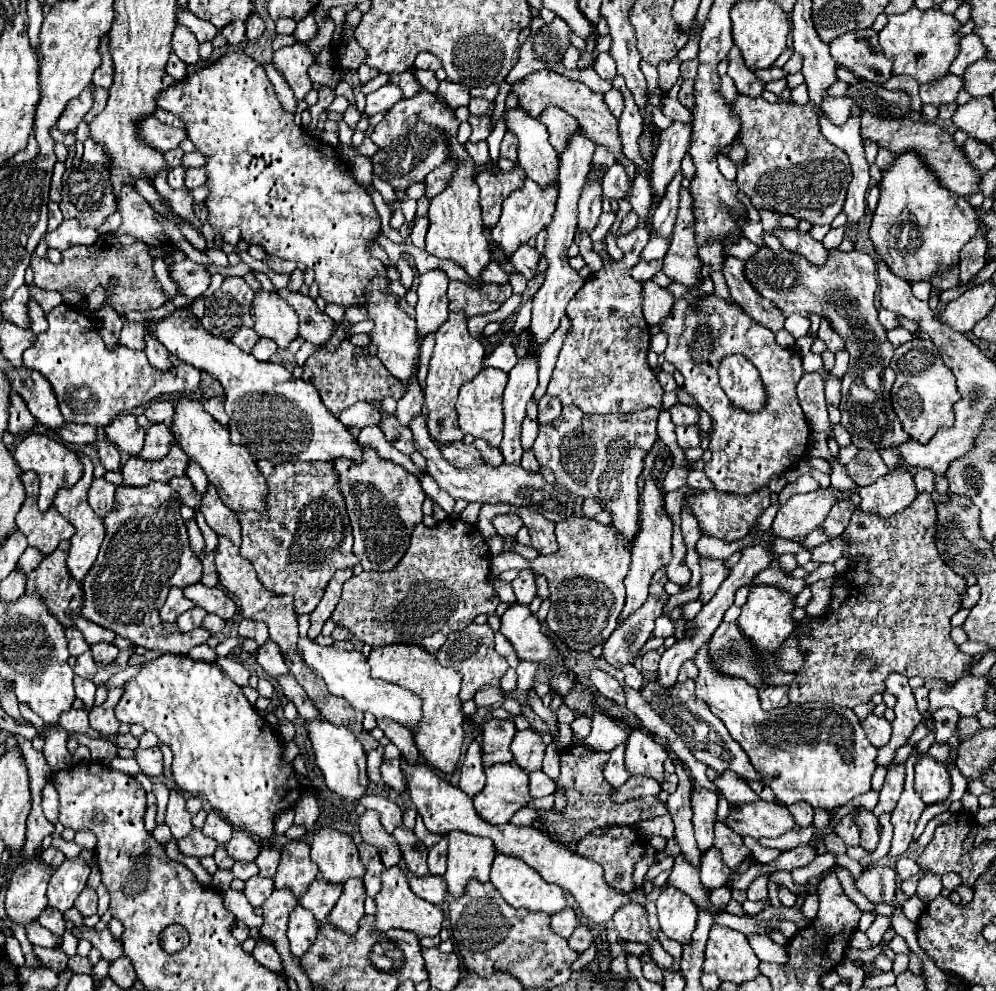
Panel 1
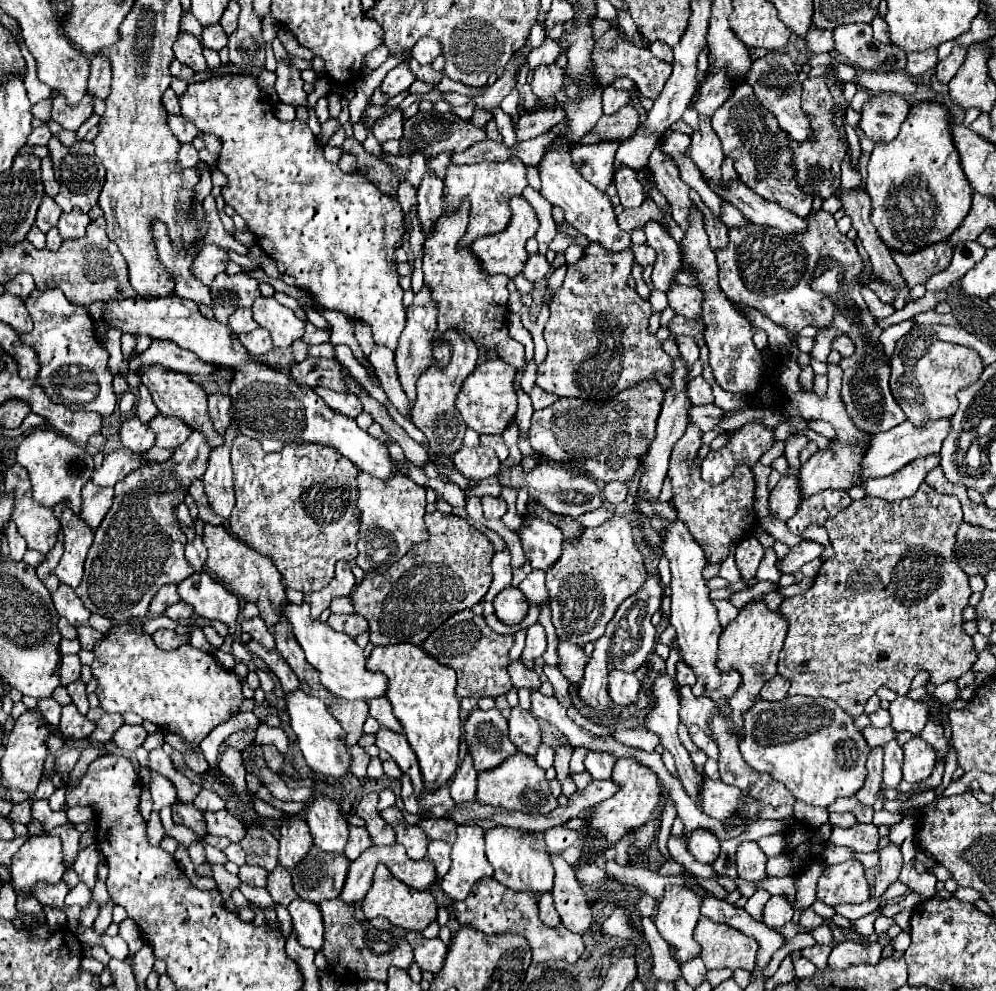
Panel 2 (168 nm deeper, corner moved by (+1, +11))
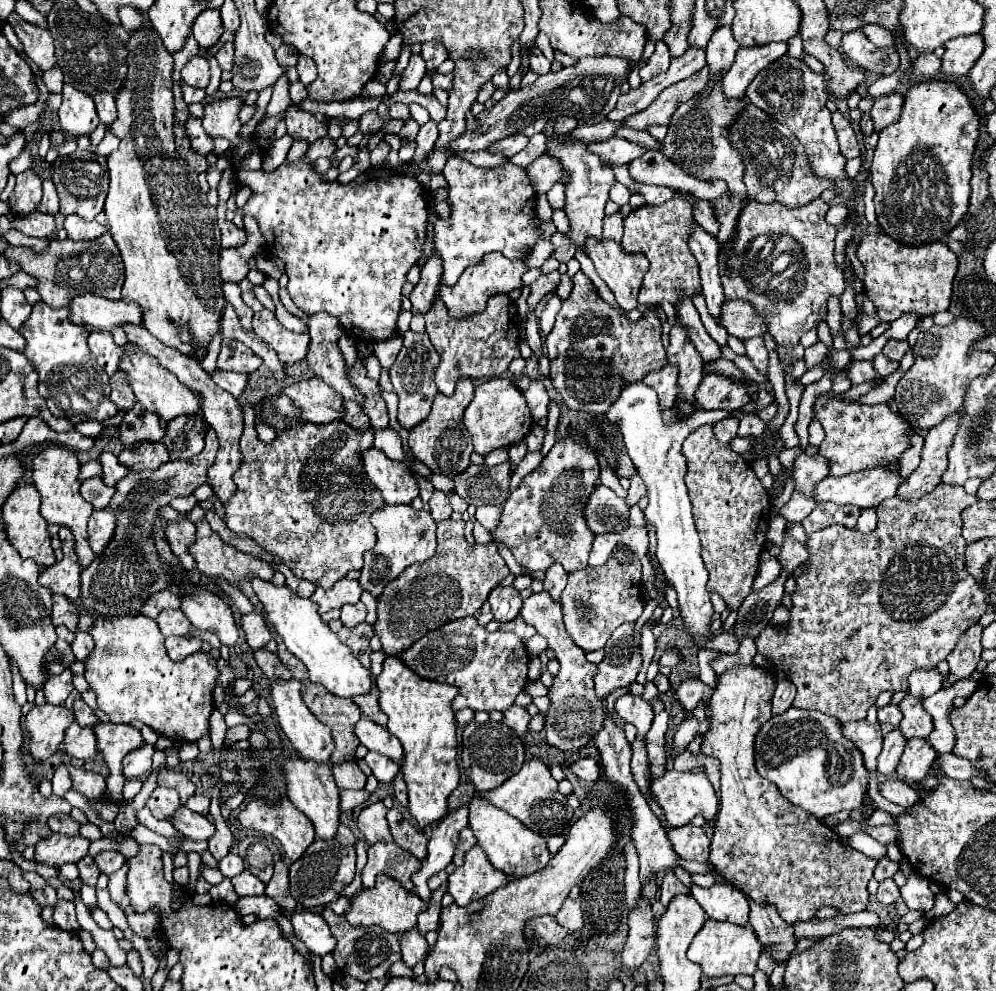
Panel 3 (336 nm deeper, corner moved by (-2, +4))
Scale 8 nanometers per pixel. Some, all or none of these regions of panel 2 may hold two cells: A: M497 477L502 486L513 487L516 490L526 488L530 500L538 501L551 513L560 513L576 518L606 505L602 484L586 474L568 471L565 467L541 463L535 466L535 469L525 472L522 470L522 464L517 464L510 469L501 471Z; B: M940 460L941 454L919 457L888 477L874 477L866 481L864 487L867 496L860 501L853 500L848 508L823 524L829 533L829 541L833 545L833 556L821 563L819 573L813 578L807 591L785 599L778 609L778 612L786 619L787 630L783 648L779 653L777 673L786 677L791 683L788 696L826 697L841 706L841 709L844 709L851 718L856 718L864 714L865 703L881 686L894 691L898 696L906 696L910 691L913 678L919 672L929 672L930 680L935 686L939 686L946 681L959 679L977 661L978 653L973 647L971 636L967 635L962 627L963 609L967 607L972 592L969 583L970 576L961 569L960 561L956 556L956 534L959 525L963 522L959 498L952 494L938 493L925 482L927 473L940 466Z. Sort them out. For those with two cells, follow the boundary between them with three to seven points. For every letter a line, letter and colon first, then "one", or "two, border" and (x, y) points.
A: one
B: two, border (924, 482), (911, 496), (896, 500), (886, 500), (878, 496), (867, 495)

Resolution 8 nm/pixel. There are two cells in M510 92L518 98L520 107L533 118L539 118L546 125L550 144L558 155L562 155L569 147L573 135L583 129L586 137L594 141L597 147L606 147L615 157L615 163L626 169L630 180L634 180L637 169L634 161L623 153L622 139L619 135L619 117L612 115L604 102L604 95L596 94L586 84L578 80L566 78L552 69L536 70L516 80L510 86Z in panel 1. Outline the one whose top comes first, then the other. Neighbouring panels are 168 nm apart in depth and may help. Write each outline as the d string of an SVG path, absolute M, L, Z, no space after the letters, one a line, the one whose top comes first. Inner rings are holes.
M551 68L530 72L528 76L516 80L510 86L510 92L518 98L520 107L526 109L533 118L539 118L539 114L549 107L560 108L574 116L574 119L581 124L580 128L586 133L586 137L594 141L597 147L606 147L607 151L615 157L615 163L624 167L628 178L634 180L637 169L634 161L629 160L629 157L623 153L622 139L619 135L619 117L612 115L604 102L604 95L596 94L583 82L566 78L553 72Z
M557 107L545 108L539 119L546 125L550 144L558 155L562 155L569 147L573 135L579 132L581 124L574 116Z

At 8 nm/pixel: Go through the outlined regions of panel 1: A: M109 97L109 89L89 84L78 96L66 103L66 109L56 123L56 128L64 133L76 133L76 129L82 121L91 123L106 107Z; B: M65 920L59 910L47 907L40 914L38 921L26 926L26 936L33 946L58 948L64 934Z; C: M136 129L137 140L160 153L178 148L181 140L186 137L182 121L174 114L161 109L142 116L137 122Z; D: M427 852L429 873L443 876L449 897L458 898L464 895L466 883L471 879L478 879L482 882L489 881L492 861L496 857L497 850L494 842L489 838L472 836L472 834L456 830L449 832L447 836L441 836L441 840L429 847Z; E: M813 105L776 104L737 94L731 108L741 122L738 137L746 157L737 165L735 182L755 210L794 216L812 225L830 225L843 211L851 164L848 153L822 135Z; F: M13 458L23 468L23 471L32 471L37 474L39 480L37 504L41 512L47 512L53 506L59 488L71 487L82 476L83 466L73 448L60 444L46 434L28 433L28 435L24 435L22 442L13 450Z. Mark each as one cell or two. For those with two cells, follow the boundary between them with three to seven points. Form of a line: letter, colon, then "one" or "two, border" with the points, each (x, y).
A: two, border (89, 86), (92, 95), (92, 105), (83, 116), (84, 120)
B: two, border (36, 921), (49, 929), (61, 939)
C: two, border (153, 113), (163, 123), (184, 129)
D: two, border (447, 836), (448, 842), (443, 875)
E: one
F: one

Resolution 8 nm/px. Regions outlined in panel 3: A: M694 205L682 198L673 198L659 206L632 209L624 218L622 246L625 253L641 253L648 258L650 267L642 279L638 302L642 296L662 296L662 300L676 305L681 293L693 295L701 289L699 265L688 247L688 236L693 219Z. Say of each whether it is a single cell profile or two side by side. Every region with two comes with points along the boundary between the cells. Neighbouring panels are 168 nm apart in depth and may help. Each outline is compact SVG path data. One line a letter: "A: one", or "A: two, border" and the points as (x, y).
A: one

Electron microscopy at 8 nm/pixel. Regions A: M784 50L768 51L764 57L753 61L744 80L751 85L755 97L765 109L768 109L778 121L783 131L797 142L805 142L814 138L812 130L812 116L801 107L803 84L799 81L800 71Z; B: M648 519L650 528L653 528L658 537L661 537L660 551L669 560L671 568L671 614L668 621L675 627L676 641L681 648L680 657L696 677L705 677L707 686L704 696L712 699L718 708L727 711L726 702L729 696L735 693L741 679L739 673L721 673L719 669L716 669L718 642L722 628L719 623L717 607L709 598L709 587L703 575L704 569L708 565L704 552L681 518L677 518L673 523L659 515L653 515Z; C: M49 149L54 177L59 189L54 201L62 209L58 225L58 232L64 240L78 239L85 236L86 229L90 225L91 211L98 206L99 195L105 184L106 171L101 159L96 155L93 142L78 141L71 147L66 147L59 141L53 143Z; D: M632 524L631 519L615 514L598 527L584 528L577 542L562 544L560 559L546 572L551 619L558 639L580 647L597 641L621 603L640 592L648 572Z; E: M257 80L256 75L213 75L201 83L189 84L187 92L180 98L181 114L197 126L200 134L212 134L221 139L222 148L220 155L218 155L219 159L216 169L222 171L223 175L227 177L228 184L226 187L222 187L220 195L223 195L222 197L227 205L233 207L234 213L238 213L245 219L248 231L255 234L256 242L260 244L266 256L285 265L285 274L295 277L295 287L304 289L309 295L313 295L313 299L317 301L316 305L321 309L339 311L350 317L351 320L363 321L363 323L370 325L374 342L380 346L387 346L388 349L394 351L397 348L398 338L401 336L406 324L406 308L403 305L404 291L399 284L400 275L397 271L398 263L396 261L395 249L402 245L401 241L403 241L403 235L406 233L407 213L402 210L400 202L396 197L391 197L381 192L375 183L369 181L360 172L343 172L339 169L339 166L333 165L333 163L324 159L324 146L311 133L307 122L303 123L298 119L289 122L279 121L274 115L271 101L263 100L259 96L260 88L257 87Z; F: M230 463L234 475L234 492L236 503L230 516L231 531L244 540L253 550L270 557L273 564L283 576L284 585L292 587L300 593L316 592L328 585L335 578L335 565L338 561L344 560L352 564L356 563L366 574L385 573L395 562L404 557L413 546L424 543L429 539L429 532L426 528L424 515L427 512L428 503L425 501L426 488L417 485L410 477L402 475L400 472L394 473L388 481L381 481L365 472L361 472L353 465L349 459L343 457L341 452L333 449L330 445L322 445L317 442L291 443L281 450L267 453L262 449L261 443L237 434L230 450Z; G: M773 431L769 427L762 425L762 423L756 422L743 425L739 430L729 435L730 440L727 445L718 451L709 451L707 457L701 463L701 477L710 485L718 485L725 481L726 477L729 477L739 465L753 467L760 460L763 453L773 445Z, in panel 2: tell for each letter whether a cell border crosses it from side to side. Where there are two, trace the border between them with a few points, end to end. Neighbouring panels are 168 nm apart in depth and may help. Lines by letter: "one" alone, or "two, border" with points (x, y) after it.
A: one
B: one
C: two, border (62, 212), (69, 212), (77, 207), (82, 212), (90, 213)
D: one
E: one
F: two, border (359, 470), (356, 475), (359, 537), (354, 562)
G: one

